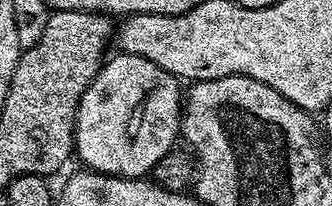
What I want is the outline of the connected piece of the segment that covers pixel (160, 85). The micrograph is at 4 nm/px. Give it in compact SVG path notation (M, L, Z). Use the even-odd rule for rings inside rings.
M127 52L117 55L111 55L103 63L88 90L84 90L84 98L80 98L74 123L74 152L89 171L102 172L106 176L146 178L153 173L156 162L171 152L177 145L174 143L179 143L184 88L178 77L168 74L168 70L160 70L160 66L148 58Z

